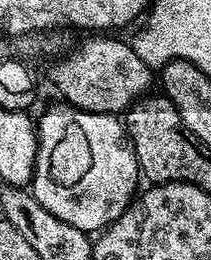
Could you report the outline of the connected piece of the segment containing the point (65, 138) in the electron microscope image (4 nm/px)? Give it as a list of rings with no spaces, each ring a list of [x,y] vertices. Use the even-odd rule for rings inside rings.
[[[62,107],[38,117],[39,145],[29,188],[49,214],[57,214],[61,222],[69,222],[77,230],[95,234],[113,223],[136,199],[135,187],[141,184],[139,163],[118,115]]]

